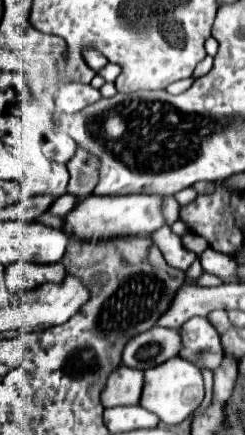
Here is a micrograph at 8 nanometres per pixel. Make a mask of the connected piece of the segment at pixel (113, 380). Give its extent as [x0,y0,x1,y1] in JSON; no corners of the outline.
[101,366,143,408]

